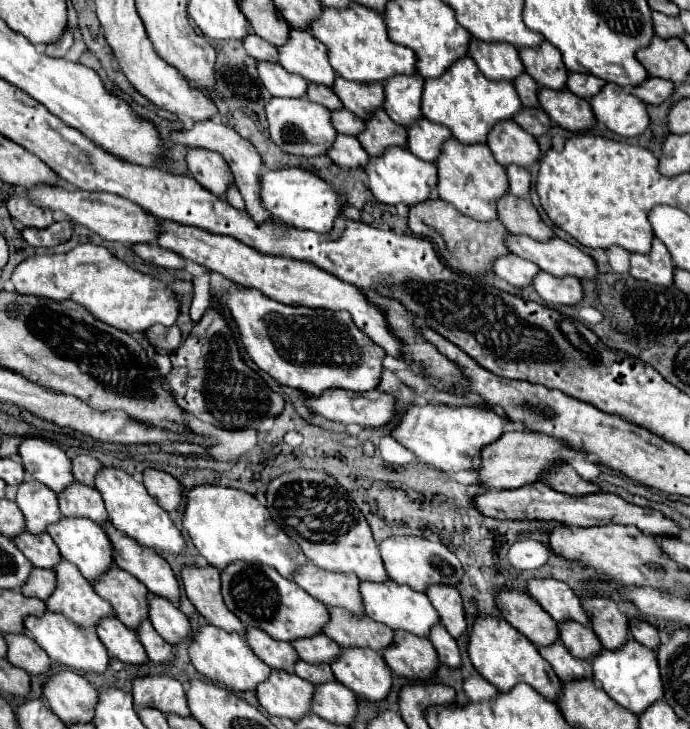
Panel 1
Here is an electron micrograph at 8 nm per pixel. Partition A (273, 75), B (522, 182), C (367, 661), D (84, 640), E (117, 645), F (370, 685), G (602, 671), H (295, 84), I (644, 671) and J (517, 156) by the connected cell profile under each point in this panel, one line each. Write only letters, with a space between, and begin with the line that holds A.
A H
B
C F
D
E
G I
J

